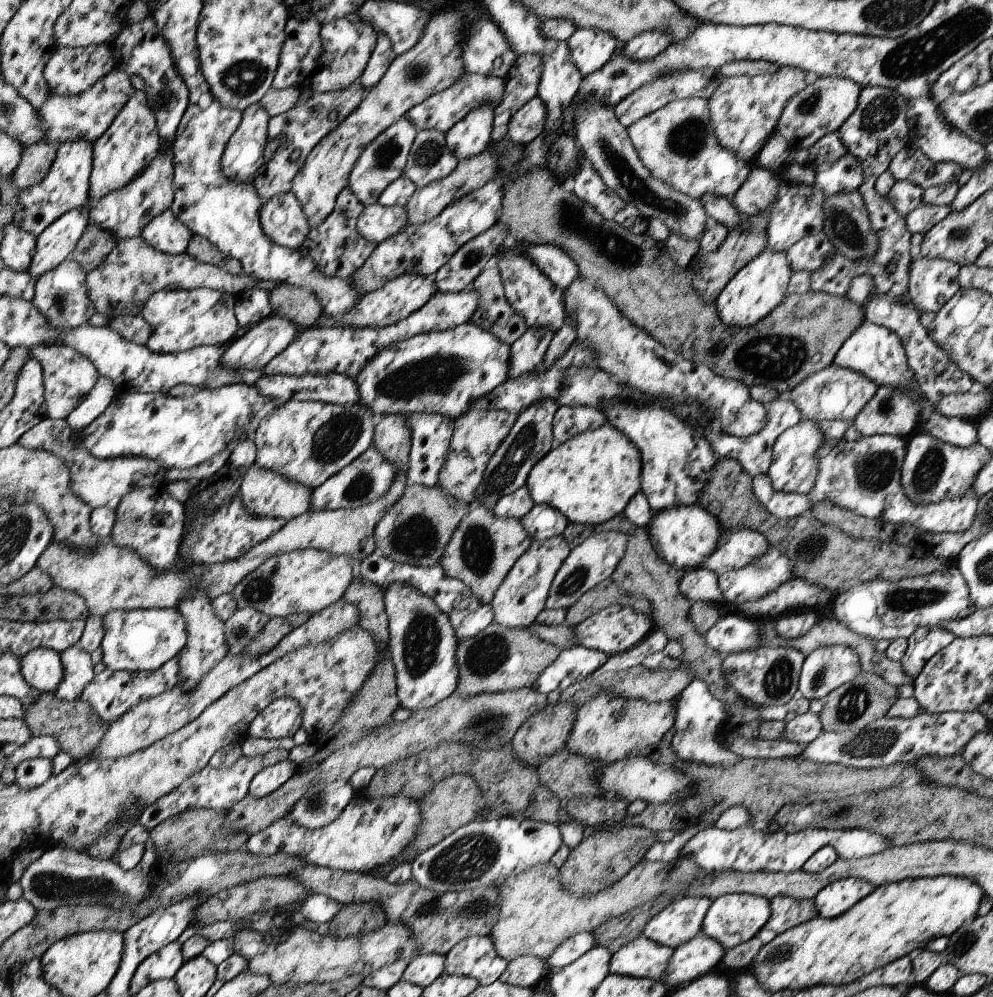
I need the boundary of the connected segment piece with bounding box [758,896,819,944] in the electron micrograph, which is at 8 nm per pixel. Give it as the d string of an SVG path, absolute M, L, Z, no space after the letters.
M776 896L770 900L770 904L770 910L772 910L770 920L758 932L764 944L771 939L771 936L786 932L790 926L798 926L819 916L813 899Z

